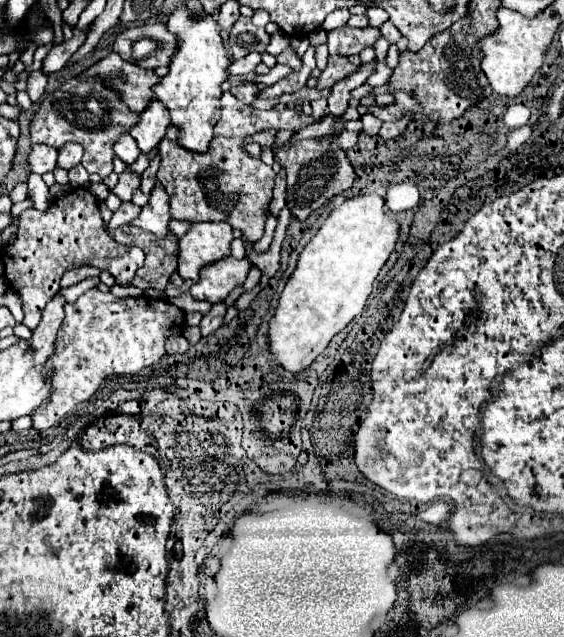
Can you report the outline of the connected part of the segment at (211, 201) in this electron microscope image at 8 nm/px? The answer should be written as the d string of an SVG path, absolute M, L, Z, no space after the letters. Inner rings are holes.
M230 92L222 94L222 116L214 126L214 138L210 150L204 154L194 154L178 144L178 128L170 126L166 138L158 146L160 170L158 182L170 196L170 212L176 220L190 222L228 222L232 228L244 232L248 242L258 242L264 234L264 224L268 218L268 204L272 202L274 170L260 162L260 158L250 158L242 148L248 134L262 130L300 130L308 124L318 122L328 114L326 98L314 101L312 114L296 110L268 110L260 112L246 106ZM324 104L324 108L322 108Z

